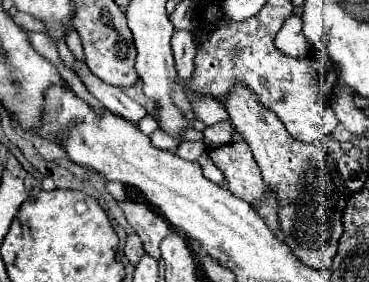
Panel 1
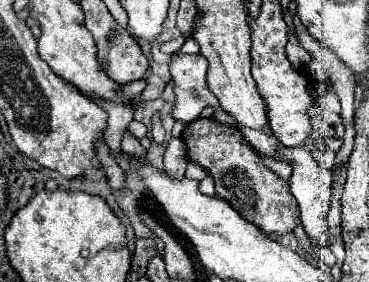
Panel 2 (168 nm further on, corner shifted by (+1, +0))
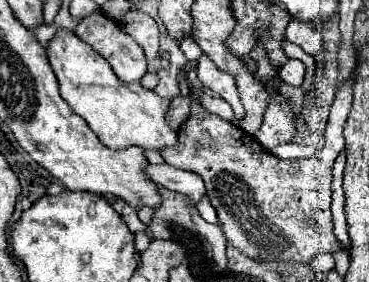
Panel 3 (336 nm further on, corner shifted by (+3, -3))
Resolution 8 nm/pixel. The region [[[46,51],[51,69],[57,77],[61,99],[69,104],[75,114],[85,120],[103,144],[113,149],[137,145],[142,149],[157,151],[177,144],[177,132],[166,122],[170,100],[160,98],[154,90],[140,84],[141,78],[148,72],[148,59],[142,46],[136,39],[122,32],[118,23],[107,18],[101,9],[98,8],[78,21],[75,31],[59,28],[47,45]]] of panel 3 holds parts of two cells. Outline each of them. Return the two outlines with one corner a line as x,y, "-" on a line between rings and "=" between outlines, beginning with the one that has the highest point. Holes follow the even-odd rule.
98,8
98,10
84,16
82,20
78,21
75,33
77,33
80,40
89,44
94,51
100,52
105,57
105,61
109,63
120,82
140,82
141,78
146,76
146,72
148,72
148,59
146,59
145,52
140,43
125,34
125,32
122,32
118,23
111,18
107,18
101,9
=
59,28
46,51
57,77
61,99
85,120
103,144
113,149
137,145
157,151
177,144
177,132
166,122
170,100
160,98
154,90
145,88
140,82
120,82
105,57
80,40
75,31

